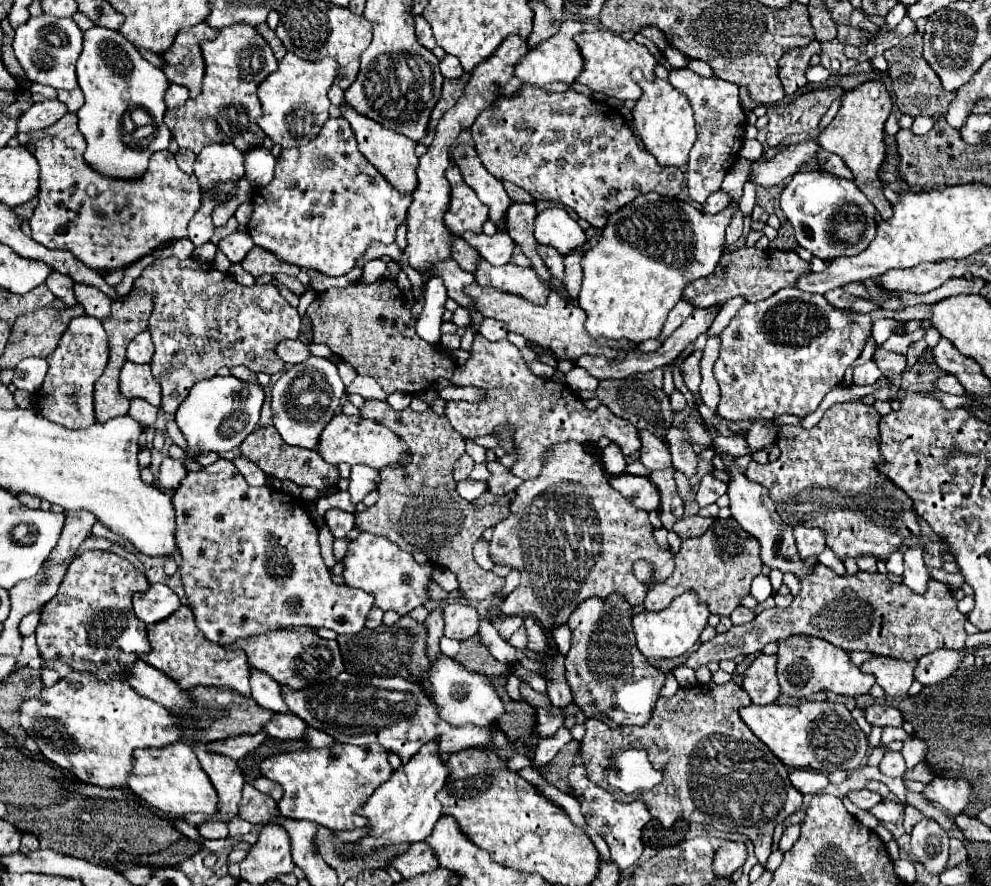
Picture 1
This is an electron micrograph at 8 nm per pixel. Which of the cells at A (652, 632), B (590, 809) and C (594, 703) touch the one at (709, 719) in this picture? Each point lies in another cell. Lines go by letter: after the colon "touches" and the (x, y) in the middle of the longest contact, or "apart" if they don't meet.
A: apart
B: touches (586, 774)
C: touches (649, 718)

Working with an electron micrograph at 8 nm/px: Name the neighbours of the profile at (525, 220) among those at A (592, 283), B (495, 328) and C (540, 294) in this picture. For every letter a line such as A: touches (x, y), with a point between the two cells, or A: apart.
A: apart
B: apart
C: touches (539, 277)

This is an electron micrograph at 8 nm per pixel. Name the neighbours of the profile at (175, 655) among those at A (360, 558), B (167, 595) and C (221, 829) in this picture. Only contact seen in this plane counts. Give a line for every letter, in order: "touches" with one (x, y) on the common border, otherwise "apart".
A: apart
B: touches (166, 617)
C: apart

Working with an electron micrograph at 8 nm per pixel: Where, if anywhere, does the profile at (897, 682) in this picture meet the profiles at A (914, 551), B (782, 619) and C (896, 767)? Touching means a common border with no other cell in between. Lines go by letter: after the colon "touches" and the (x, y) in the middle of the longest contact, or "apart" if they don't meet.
A: apart
B: touches (895, 657)
C: apart

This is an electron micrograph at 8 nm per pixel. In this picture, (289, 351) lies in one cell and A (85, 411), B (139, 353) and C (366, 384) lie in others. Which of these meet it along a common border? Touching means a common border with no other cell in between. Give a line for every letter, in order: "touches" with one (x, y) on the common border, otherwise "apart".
A: apart
B: apart
C: apart

